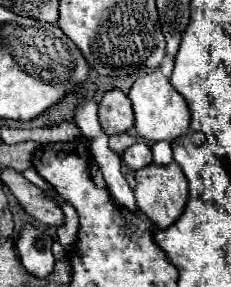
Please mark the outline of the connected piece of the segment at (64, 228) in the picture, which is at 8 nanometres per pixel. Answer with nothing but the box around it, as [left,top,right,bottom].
[58,204,78,248]

